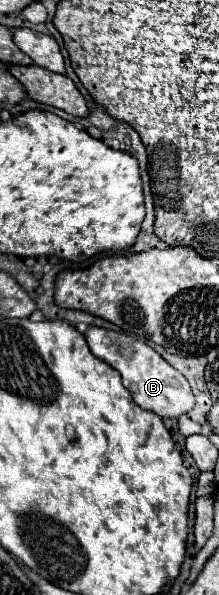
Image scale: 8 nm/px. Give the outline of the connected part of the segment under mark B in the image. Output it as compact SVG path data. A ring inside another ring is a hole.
M95 326L87 328L85 338L91 352L121 374L123 386L131 392L133 402L139 408L157 412L157 416L161 418L179 418L195 406L195 396L189 388L189 382L175 368L171 368L149 344L135 340L123 332L95 328Z

